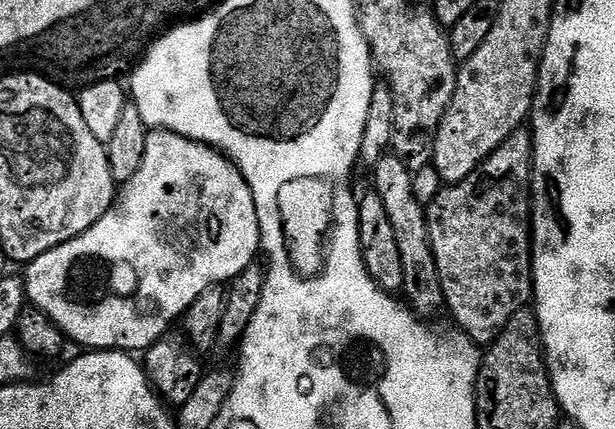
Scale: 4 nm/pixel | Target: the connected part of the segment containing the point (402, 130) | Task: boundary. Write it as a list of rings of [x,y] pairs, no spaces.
[[[368,12],[363,13],[362,27],[374,53],[374,60],[381,69],[388,71],[392,83],[392,148],[391,151],[409,162],[429,163],[436,151],[440,130],[452,99],[456,93],[458,61],[452,57],[452,46],[445,29],[440,27],[435,15],[428,12]]]

